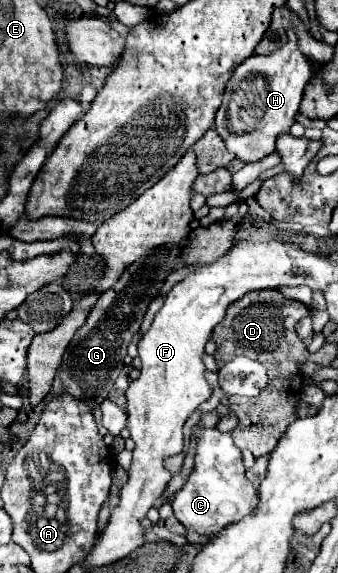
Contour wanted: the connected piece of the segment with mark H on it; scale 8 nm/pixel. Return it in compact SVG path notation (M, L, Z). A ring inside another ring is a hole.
M289 28L285 46L269 56L253 54L247 58L237 66L225 88L223 104L215 116L215 130L225 140L229 152L243 162L257 162L275 152L277 136L289 132L295 122L303 90L313 76L313 64L309 64L309 58L299 50L297 42L297 34Z

